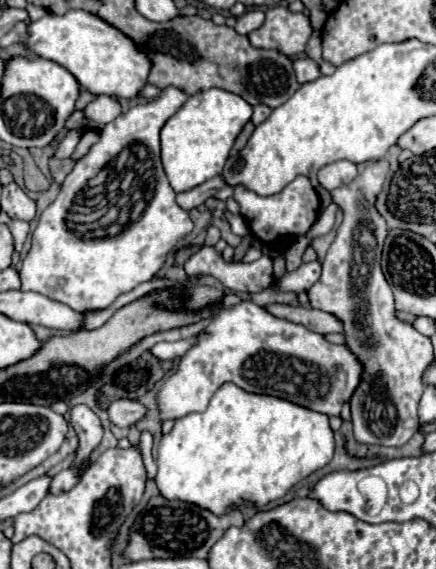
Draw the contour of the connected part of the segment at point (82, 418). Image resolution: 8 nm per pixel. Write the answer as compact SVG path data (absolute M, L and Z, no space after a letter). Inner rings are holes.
M74 405L72 411L70 411L70 415L72 415L70 423L76 429L78 439L80 439L80 445L76 449L72 467L82 477L88 471L88 467L90 467L90 455L92 455L92 451L100 445L100 441L104 437L104 427L102 427L100 419L86 405Z

